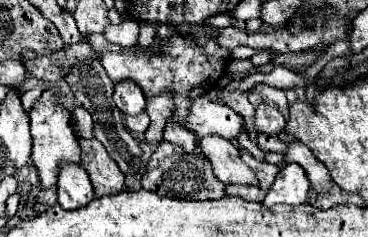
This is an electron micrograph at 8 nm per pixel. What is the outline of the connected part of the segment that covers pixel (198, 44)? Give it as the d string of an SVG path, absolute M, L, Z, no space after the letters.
M211 27L211 29L203 29L199 33L191 33L191 35L175 33L173 41L163 47L163 53L127 51L125 47L117 47L117 45L109 43L105 39L105 35L93 35L93 39L89 39L91 47L95 47L95 51L101 51L101 55L103 55L101 65L105 67L105 71L113 83L133 81L143 89L147 99L155 97L155 95L163 95L163 93L173 95L175 113L171 115L171 121L165 127L163 139L167 143L181 147L187 155L191 155L195 151L197 135L193 135L193 131L189 131L183 123L189 117L189 109L191 109L195 95L201 95L203 91L209 91L213 87L213 81L205 75L205 71L227 71L227 63L231 59L229 51L225 51L225 49L217 47L217 43L213 43L213 39L211 39L213 31L215 29Z

